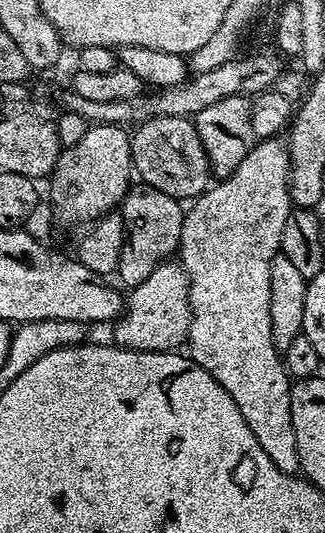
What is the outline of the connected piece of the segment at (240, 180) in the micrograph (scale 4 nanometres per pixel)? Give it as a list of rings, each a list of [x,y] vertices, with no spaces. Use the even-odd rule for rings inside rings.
[[[281,138],[257,140],[232,174],[218,179],[188,205],[179,249],[179,263],[189,275],[191,330],[188,355],[239,406],[239,414],[251,426],[255,442],[281,472],[300,473],[295,446],[295,426],[291,422],[291,376],[285,373],[282,353],[271,338],[271,262],[281,251],[283,226],[291,211],[289,199],[289,149]]]

